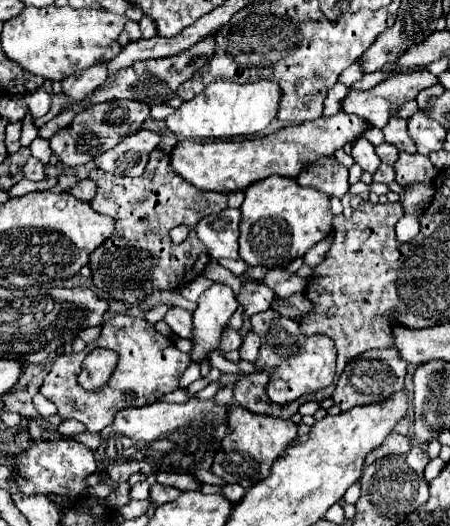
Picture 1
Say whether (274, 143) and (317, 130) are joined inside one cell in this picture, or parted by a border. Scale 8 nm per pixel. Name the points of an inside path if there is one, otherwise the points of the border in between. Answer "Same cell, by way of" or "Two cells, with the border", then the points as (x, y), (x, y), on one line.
Same cell, by way of (275, 141)

